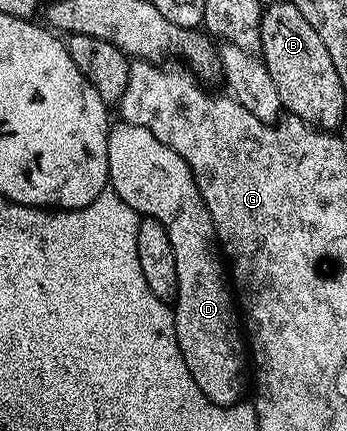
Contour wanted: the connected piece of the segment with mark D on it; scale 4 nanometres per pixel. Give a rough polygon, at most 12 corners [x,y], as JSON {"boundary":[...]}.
{"boundary":[[128,120],[108,185],[167,228],[179,352],[214,406],[247,386],[247,346],[193,169]]}

